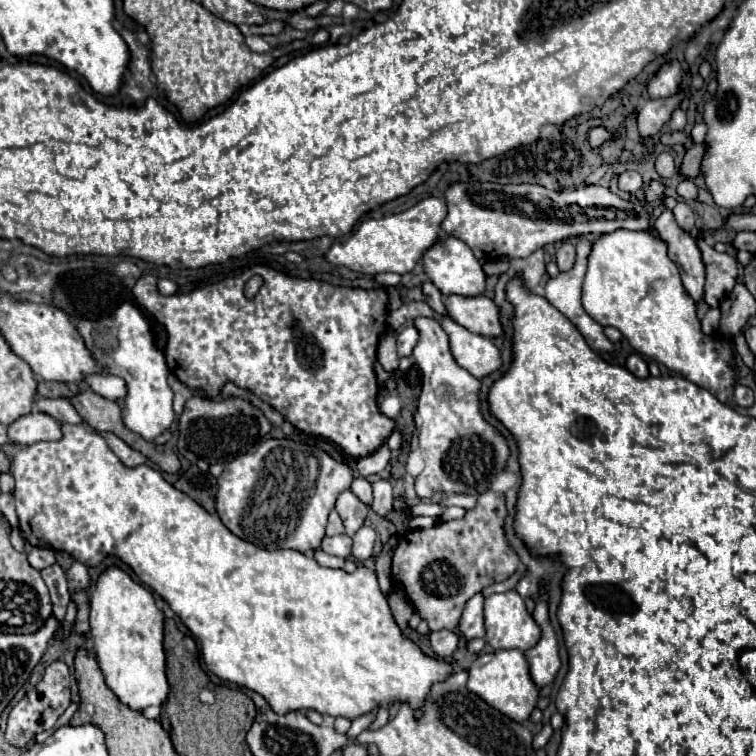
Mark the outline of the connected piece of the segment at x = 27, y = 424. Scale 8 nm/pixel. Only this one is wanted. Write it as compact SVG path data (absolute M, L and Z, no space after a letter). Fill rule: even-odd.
M31 412L9 426L9 438L15 444L35 444L41 440L61 440L61 424L45 412Z

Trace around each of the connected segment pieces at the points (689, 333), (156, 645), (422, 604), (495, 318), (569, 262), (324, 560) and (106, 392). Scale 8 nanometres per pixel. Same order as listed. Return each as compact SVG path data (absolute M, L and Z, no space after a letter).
M619 228L595 238L591 254L587 258L587 272L583 282L583 308L601 326L613 326L621 330L621 334L637 352L655 358L657 362L665 364L675 372L683 372L683 376L689 378L693 384L709 390L719 402L729 404L735 382L735 372L731 370L733 344L729 340L705 338L701 334L697 306L681 284L679 268L667 256L667 242L659 236Z
M109 566L95 584L89 600L91 636L95 654L107 686L133 710L163 704L169 694L163 650L163 612L157 608L151 590L137 584L119 566Z
M485 492L465 518L439 522L429 530L411 530L399 540L391 566L393 582L401 582L431 630L457 630L467 600L483 588L507 580L517 570L521 560L507 542L505 518L505 494Z
M449 296L445 300L449 316L467 328L469 332L499 338L503 336L503 326L499 320L499 306L487 296Z
M563 242L555 256L557 256L557 266L559 266L561 272L567 272L567 270L573 268L573 264L575 264L575 248L573 248L573 244Z
M321 548L315 550L315 560L321 564L321 566L327 566L327 568L343 568L345 560L339 558L339 556L331 556L331 554L325 554Z
M91 374L89 378L85 378L85 382L93 388L93 392L97 392L109 400L119 400L119 398L125 398L125 394L127 394L127 382L119 376Z

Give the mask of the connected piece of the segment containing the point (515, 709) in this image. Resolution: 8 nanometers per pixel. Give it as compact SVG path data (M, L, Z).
M499 650L477 656L477 660L469 668L469 690L473 690L479 698L489 702L495 710L501 710L505 716L515 722L525 722L539 700L539 686L531 680L529 662L521 650Z

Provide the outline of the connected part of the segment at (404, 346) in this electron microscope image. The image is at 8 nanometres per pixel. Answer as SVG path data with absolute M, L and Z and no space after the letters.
M413 324L405 326L405 328L399 332L399 338L397 338L399 356L401 356L401 358L403 358L403 356L411 356L413 348L417 346L417 342L419 342L419 330L417 330Z

